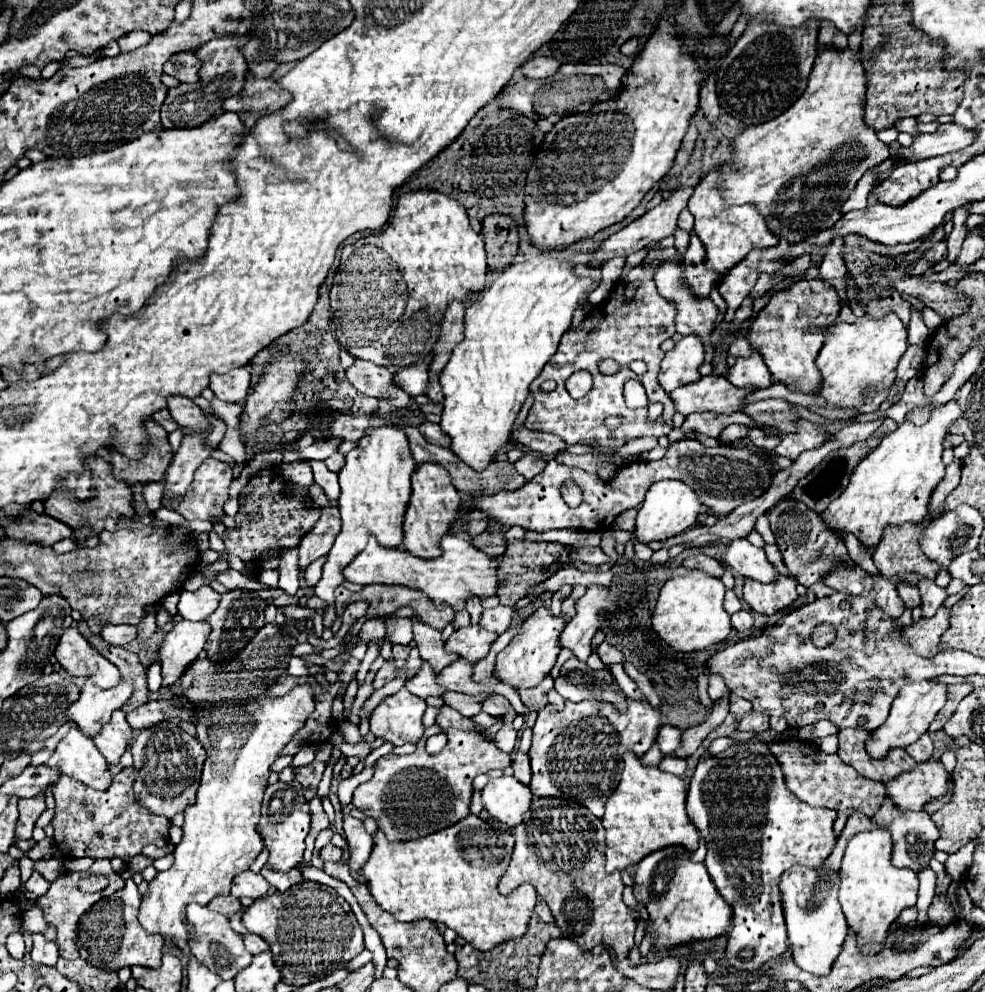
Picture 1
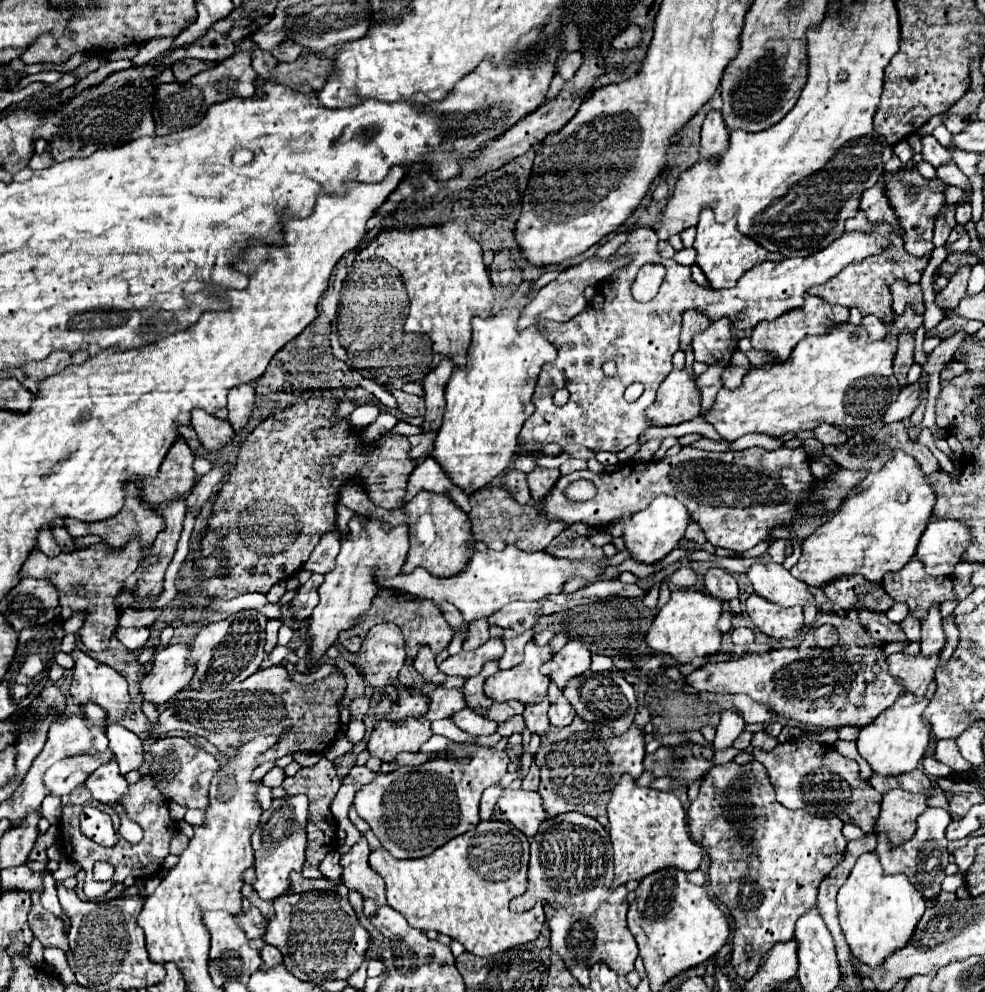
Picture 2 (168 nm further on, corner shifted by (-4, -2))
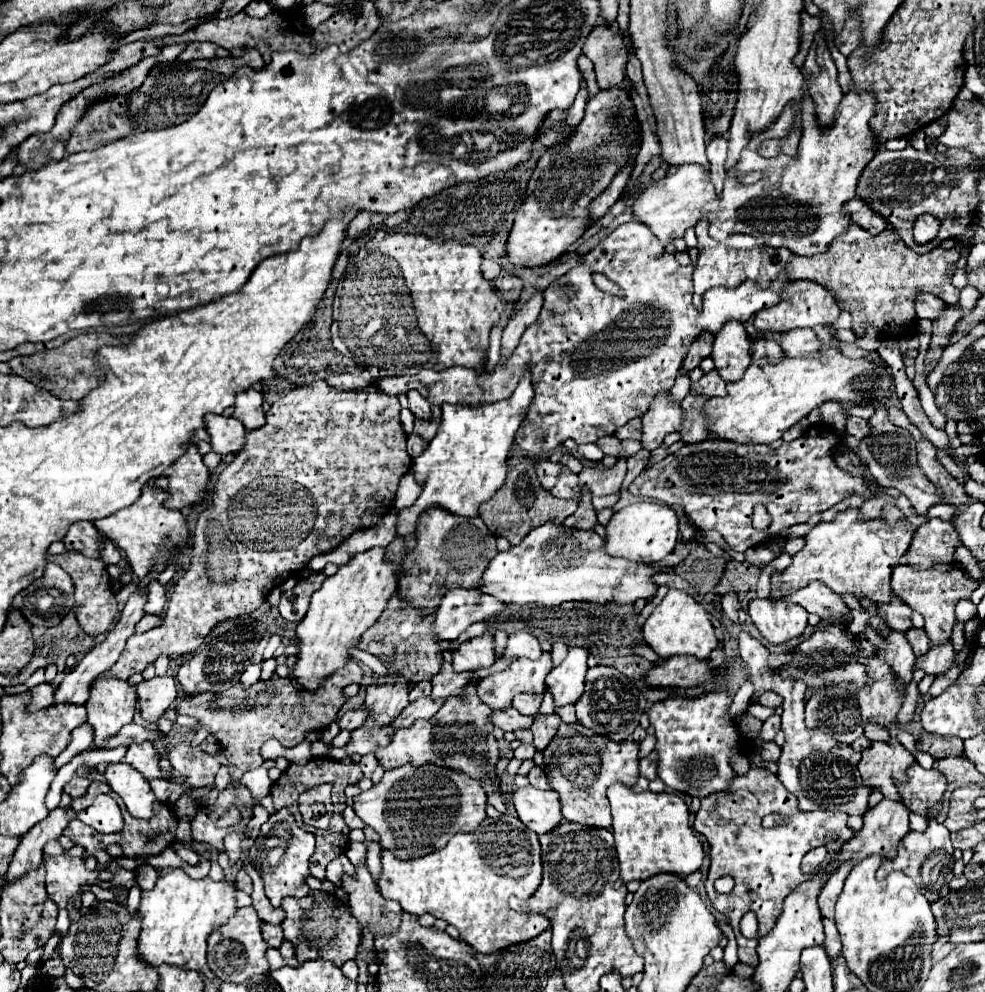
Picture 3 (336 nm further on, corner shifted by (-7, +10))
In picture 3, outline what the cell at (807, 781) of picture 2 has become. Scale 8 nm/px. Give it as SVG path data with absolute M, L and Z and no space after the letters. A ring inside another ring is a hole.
M745 631L739 637L739 653L747 665L749 681L755 687L753 697L763 695L765 691L775 691L783 697L783 733L785 745L779 759L779 781L787 787L789 793L797 797L799 811L841 811L847 815L863 815L867 811L867 799L871 791L863 785L861 775L857 773L857 763L861 761L861 753L853 751L851 745L841 745L833 741L827 733L817 729L807 729L803 721L803 707L805 707L805 689L803 681L783 679L777 669L769 667L769 651L757 639L747 635Z

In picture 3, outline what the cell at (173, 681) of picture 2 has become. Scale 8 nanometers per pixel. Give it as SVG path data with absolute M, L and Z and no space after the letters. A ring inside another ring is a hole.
M155 677L151 681L143 681L135 687L139 699L141 717L149 723L155 723L175 701L175 679L173 677Z

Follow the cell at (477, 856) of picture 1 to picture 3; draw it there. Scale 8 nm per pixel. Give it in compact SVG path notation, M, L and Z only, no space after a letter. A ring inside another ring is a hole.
M503 815L499 821L485 821L485 823L481 825L481 831L477 831L477 833L457 833L457 835L447 843L447 847L443 847L441 851L435 851L435 853L431 853L431 855L425 855L425 857L421 857L421 859L397 861L389 851L383 851L383 853L381 853L381 863L383 863L383 875L381 875L381 879L379 879L379 891L381 891L381 895L383 895L385 899L395 899L395 901L399 901L401 909L407 911L407 913L411 913L411 915L425 915L425 913L429 913L429 915L433 915L435 919L447 921L449 925L453 925L453 927L459 929L461 939L463 939L467 945L471 945L477 953L495 953L495 951L505 949L505 947L509 947L509 945L517 945L517 943L523 943L523 941L531 941L531 939L535 939L539 933L543 933L545 929L549 929L549 921L547 921L545 917L533 915L533 913L515 913L515 911L511 911L509 905L507 905L507 901L509 901L511 895L515 895L515 897L531 897L531 895L537 891L537 887L541 885L541 847L539 847L539 839L537 839L537 835L535 835L533 831L529 831L529 829L527 829L517 817L513 817L513 815Z

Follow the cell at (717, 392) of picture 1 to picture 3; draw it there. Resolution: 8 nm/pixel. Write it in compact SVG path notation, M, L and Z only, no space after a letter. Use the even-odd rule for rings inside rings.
M821 343L821 347L827 363L821 363L819 359L783 359L775 365L767 363L765 359L751 361L745 377L739 383L727 383L725 397L713 397L703 405L703 415L709 419L709 433L739 445L773 443L781 439L791 425L807 417L811 409L825 401L839 401L843 405L879 405L889 393L893 379L881 359L849 359L825 343Z

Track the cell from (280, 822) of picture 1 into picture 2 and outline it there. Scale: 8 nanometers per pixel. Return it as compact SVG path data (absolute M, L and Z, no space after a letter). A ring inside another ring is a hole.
M282 797L274 799L272 805L264 811L258 829L252 835L252 847L256 853L256 883L254 889L262 899L272 899L288 891L290 871L302 871L304 849L306 849L306 817L308 801L306 797Z

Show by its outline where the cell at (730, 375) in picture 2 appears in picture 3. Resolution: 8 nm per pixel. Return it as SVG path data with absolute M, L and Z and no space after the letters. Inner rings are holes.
M713 369L711 373L705 373L697 383L693 383L691 391L695 395L703 395L703 397L723 397L725 395L725 381L719 377L717 369Z

